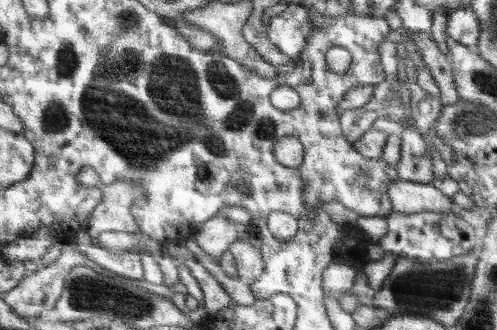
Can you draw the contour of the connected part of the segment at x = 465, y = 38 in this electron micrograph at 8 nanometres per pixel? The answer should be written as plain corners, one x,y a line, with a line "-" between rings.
470,6
453,10
446,22
446,36
464,46
474,46
475,48
480,34
478,24
476,14

